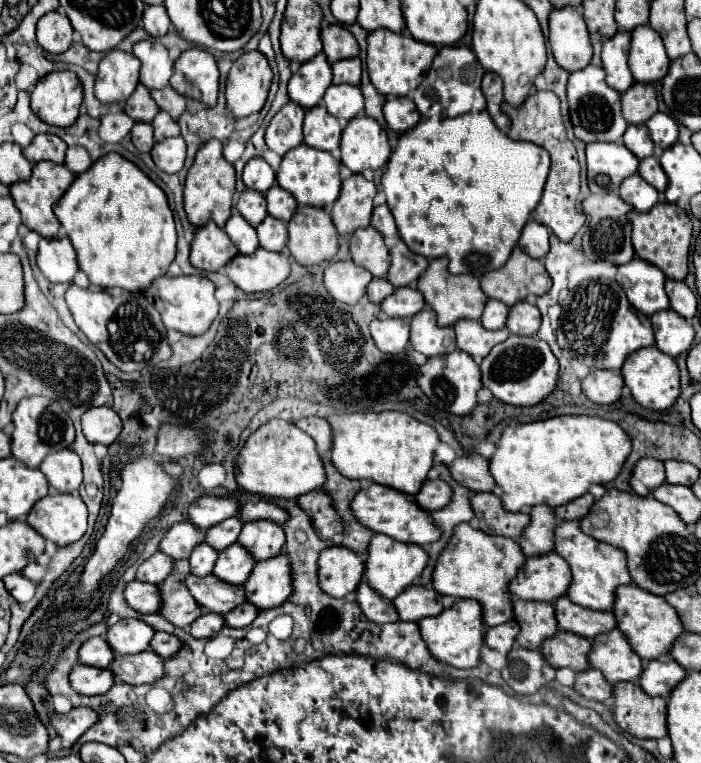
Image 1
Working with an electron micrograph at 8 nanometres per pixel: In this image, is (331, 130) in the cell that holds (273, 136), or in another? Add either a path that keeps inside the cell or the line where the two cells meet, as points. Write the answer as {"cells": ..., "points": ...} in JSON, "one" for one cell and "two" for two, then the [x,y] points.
{"cells":"two","points":[[304,143],[303,126],[306,111]]}

